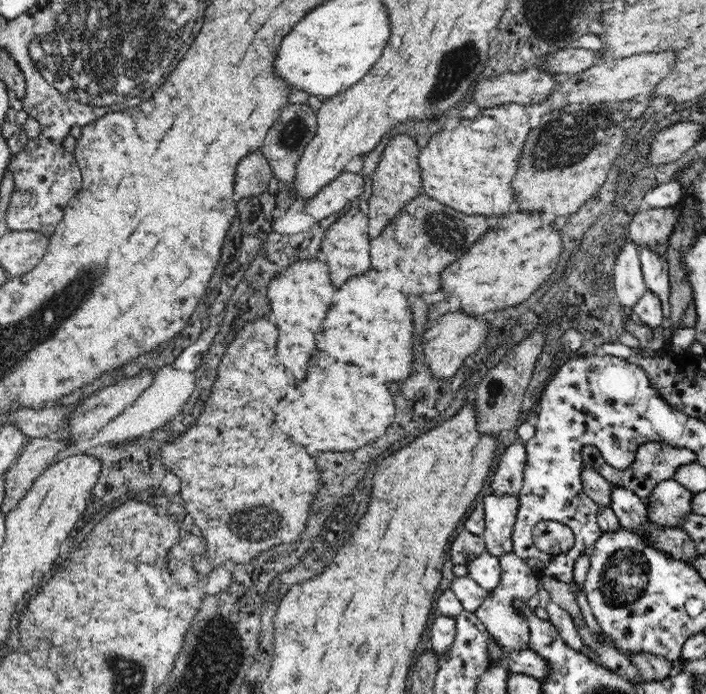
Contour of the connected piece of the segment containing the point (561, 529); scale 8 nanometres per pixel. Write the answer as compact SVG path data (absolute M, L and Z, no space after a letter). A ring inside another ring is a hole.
M540 521L533 530L533 542L544 553L566 554L574 546L574 531L558 521Z

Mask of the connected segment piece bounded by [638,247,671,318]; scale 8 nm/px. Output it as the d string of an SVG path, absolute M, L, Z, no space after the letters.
M638 247L638 252L646 288L661 300L664 317L670 318L668 263L665 258L662 259L662 257L656 255L650 247Z

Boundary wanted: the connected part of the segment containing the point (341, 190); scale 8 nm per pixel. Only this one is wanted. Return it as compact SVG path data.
M344 172L328 186L324 186L314 198L304 201L304 212L312 215L317 221L324 220L346 204L354 201L364 192L364 178L358 173Z

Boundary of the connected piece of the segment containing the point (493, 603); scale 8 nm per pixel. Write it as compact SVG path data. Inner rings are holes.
M510 552L502 554L499 558L501 576L498 586L491 591L488 597L480 605L478 610L475 610L476 616L482 621L484 627L489 632L491 637L507 652L512 650L526 650L528 649L528 640L530 640L530 628L528 620L524 614L518 613L513 607L513 601L520 598L526 601L525 609L534 610L538 606L538 587L539 575L530 568L525 560L522 560L516 553Z

